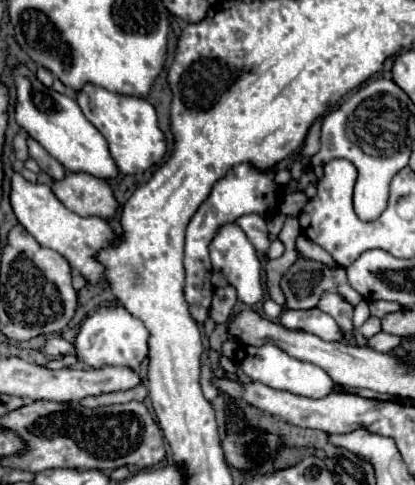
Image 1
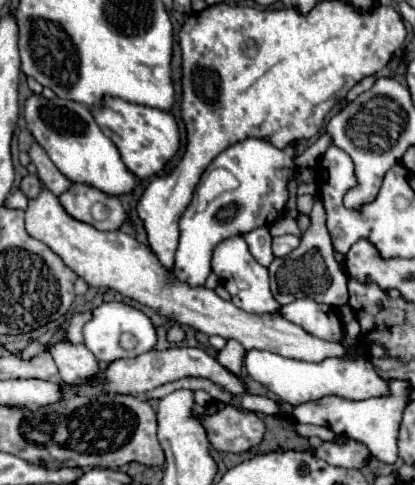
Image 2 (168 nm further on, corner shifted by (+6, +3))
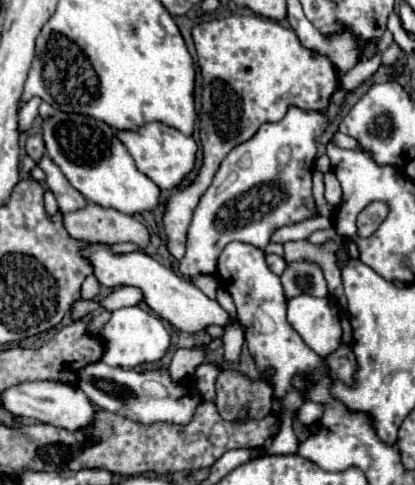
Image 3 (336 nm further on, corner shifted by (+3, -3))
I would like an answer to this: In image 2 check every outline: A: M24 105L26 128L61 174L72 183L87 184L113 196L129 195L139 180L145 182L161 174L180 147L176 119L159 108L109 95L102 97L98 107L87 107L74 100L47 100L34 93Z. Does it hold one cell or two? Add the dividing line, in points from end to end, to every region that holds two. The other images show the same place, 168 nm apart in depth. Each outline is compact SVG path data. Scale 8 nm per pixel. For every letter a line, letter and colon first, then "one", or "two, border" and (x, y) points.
A: two, border (90, 107), (89, 111), (94, 122), (117, 149), (122, 163), (138, 180)

